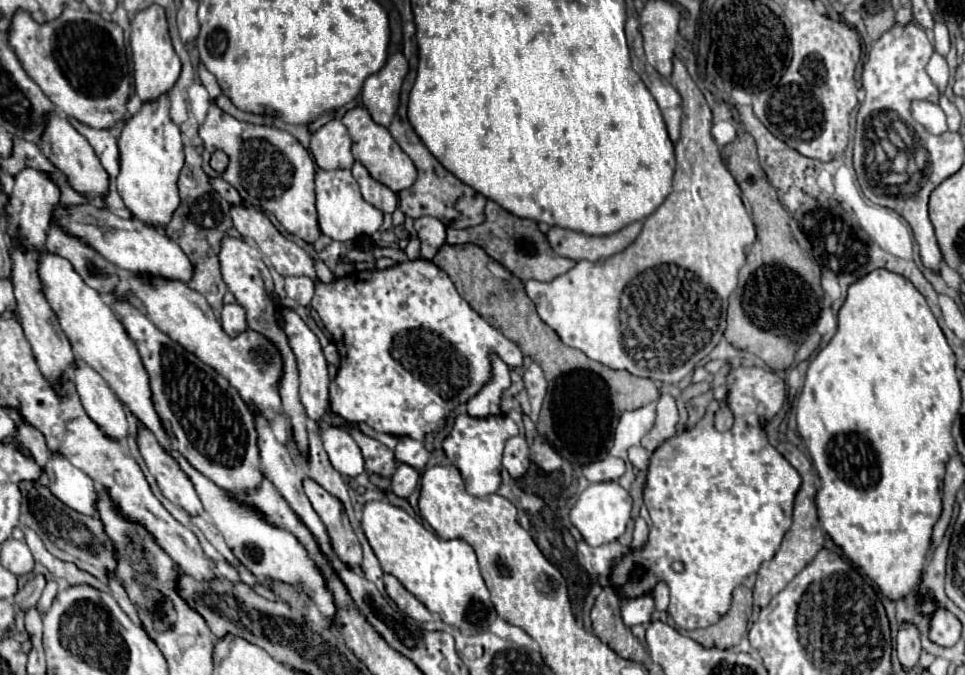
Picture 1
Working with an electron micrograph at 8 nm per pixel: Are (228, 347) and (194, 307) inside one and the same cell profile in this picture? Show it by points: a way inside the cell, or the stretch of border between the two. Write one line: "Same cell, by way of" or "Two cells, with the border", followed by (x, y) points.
Same cell, by way of (224, 342), (211, 328)

